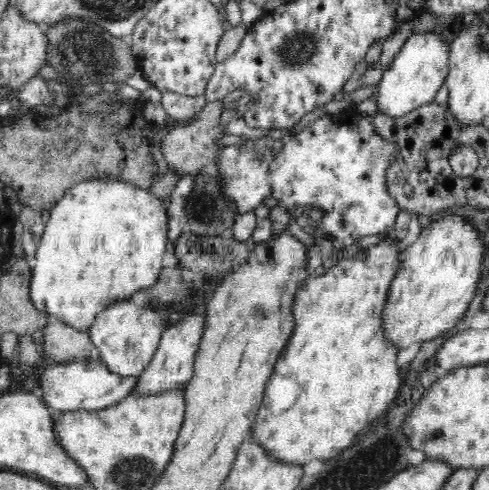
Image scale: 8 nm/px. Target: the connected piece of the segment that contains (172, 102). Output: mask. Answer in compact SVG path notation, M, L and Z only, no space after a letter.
M170 89L160 90L162 94L161 104L166 110L169 119L175 123L184 123L187 119L193 119L194 115L202 111L207 103L206 96L184 96Z

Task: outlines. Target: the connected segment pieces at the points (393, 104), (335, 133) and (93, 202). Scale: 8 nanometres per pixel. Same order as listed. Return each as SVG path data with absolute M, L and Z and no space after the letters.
M442 29L425 32L424 34L412 33L396 54L392 66L382 72L375 93L377 112L386 111L388 115L400 116L409 113L420 105L434 102L438 90L444 86L450 70L450 50L452 42L442 34Z
M355 109L339 115L325 114L288 139L288 144L271 167L275 188L272 197L278 204L270 210L270 230L274 236L286 232L290 211L295 207L302 211L318 206L325 211L319 224L324 236L318 234L314 246L308 249L307 277L324 274L338 262L338 252L359 239L393 230L401 209L386 193L384 180L394 153L393 144L375 133L371 116Z
M111 176L83 180L69 188L50 210L40 246L36 250L36 264L31 268L30 299L38 310L50 315L52 320L60 319L88 331L100 310L122 299L130 299L132 294L151 287L158 280L168 238L166 204L148 188Z

